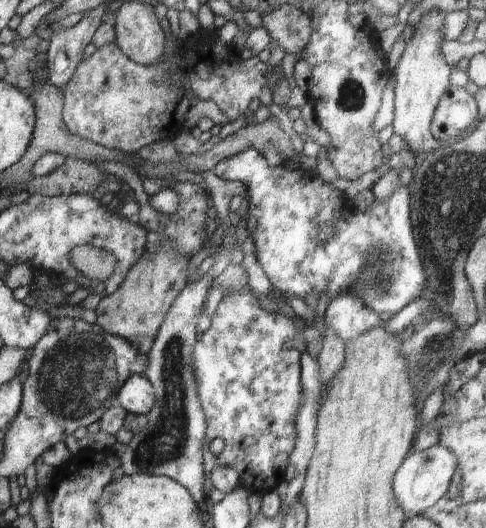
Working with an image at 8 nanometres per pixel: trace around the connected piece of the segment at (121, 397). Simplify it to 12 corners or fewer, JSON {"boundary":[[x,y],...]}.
{"boundary":[[134,374],[117,400],[129,414],[148,415],[155,395],[149,381]]}

